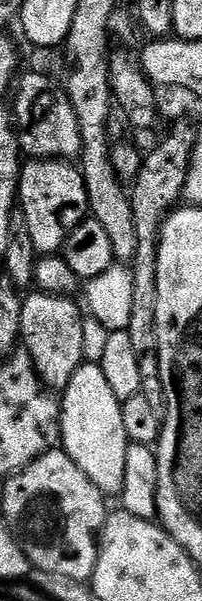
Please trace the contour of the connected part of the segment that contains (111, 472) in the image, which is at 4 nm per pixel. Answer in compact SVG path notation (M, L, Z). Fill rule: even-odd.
M83 363L72 375L68 387L61 394L62 435L61 448L96 483L104 495L121 494L124 487L124 462L128 459L128 447L132 442L124 431L122 402L112 395L112 387L104 375L101 364Z

